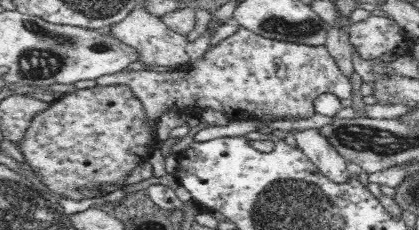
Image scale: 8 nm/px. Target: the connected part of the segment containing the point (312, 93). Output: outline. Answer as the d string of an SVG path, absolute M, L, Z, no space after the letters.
M239 26L231 36L221 40L219 44L208 49L202 59L195 60L189 70L184 73L154 72L149 70L129 70L127 68L105 74L95 79L97 85L124 84L143 103L145 114L152 132L156 132L155 122L161 112L175 110L187 114L200 114L203 108L215 108L223 112L227 119L233 121L240 119L259 118L285 118L285 116L297 116L297 118L311 118L314 115L313 100L320 94L334 94L340 99L350 98L352 84L350 79L338 67L336 60L331 56L325 45L309 46L297 42L275 40L255 34L246 28Z

